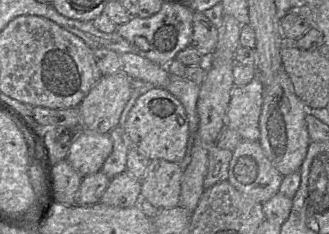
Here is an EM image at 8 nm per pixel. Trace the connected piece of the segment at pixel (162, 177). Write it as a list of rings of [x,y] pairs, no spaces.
[[[164,159],[150,160],[141,181],[141,195],[158,209],[180,203],[183,169],[179,163]]]

